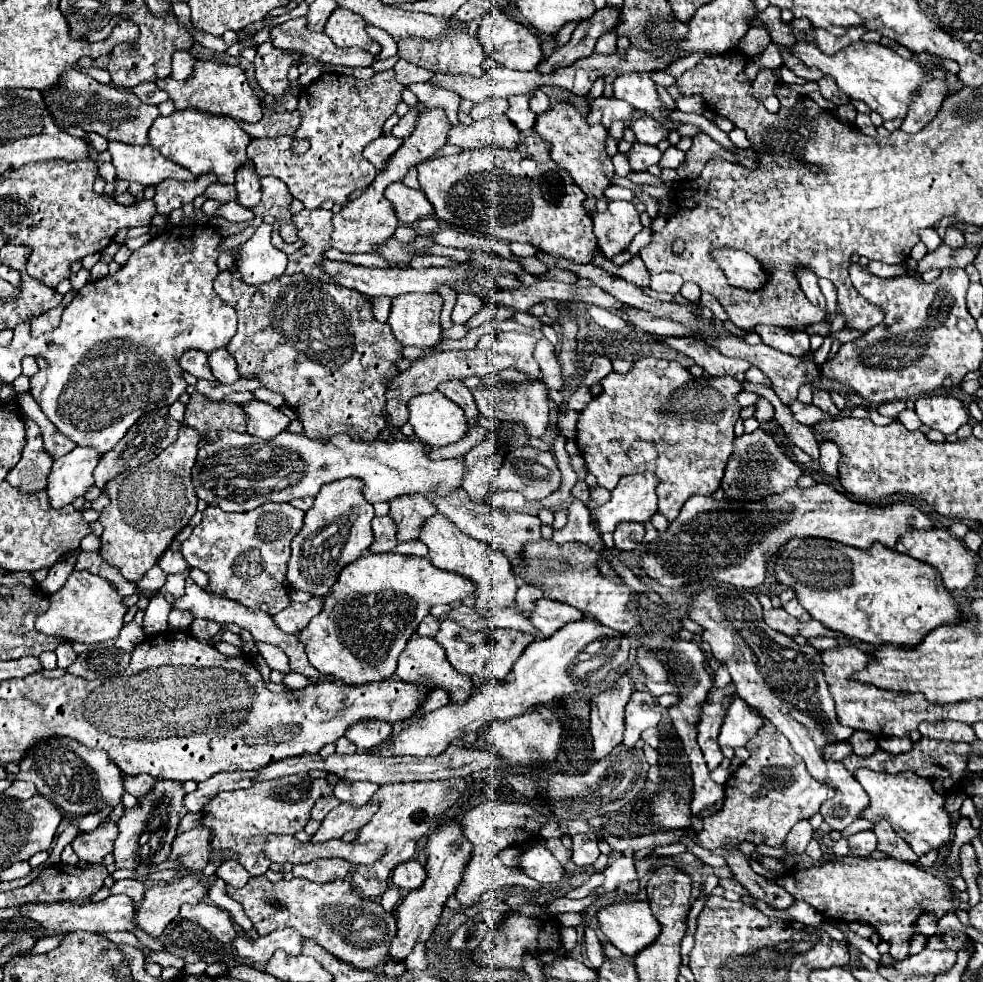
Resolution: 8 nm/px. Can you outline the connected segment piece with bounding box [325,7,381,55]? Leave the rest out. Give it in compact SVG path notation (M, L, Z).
M335 9L335 13L327 19L325 35L329 35L337 47L361 47L373 55L379 55L381 51L381 45L367 35L365 19L349 9Z

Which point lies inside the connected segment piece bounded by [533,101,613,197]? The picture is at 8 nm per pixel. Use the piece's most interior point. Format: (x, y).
(579, 148)

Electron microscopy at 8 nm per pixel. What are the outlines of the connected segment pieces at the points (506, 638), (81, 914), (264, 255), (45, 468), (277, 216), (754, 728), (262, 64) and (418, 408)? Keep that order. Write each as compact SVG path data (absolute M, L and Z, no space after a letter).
M443 621L439 633L435 635L435 641L443 645L447 651L447 659L453 663L455 669L459 669L465 675L481 675L487 679L505 679L505 675L511 671L513 663L521 657L523 649L533 641L535 637L523 631L515 629L495 629L491 631L469 631L459 627L453 621Z
M109 895L105 901L99 903L67 903L67 901L59 901L59 903L33 903L33 905L25 905L21 907L23 915L37 921L43 929L51 931L51 933L73 933L73 931L89 931L89 933L111 933L111 931L135 931L137 925L133 925L133 915L137 913L137 905L131 897L127 895Z
M261 223L251 239L233 249L234 264L247 284L268 283L287 267L287 255L271 245L271 231L271 225Z
M33 421L25 423L27 427L27 445L19 463L9 471L5 481L19 489L21 493L39 493L45 489L45 477L49 473L49 465L53 459L43 451L41 431Z
M261 177L261 191L263 191L263 197L261 197L259 205L253 207L253 213L257 217L271 215L275 219L275 225L277 225L283 241L295 243L297 229L291 221L291 211L289 211L293 195L289 193L287 185L277 177Z
M735 697L727 709L725 721L721 725L719 733L719 747L739 747L747 745L747 741L759 731L763 725L763 719L749 711L749 705L741 701L741 697Z
M269 41L257 49L254 60L255 79L263 91L269 95L283 95L289 87L287 71L293 63L299 63L301 53L291 53L283 49L275 49Z
M439 391L411 397L407 409L409 423L413 425L415 435L429 445L451 445L467 435L463 409Z

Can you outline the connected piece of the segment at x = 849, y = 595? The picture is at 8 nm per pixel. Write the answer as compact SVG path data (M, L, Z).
M793 537L777 551L771 569L773 569L773 577L781 585L795 591L799 603L813 619L821 621L827 629L841 631L843 635L865 643L873 643L873 645L893 643L893 645L913 647L917 645L917 641L921 641L921 637L925 637L925 633L929 633L937 625L953 623L959 619L959 609L955 605L955 599L941 585L941 575L931 565L925 565L909 555L883 547L881 543L875 543L869 549L857 549L831 539Z

